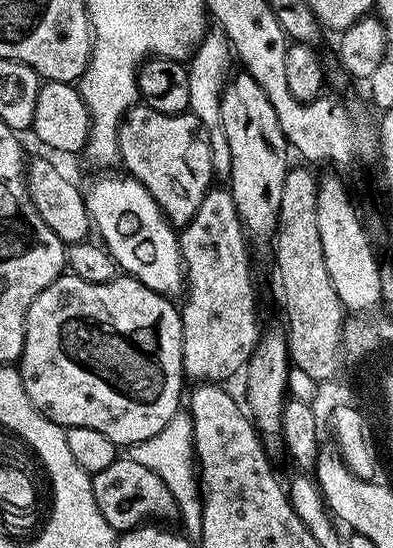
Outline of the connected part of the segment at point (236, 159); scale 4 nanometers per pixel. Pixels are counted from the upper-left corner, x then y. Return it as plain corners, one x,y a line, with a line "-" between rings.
247,72
230,76
221,96
223,111
223,135
227,135
227,147
231,147
231,171
227,174
227,188
239,211
239,219
245,224
250,238
272,238
277,231
279,202
283,200
283,179
291,168
291,146
279,127
279,118
271,99
259,87
259,83

